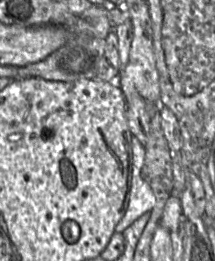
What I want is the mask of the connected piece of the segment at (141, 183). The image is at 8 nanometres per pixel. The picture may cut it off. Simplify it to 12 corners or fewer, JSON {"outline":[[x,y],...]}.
{"outline":[[132,137],[128,207],[115,226],[122,233],[156,203],[141,178],[145,146]]}

